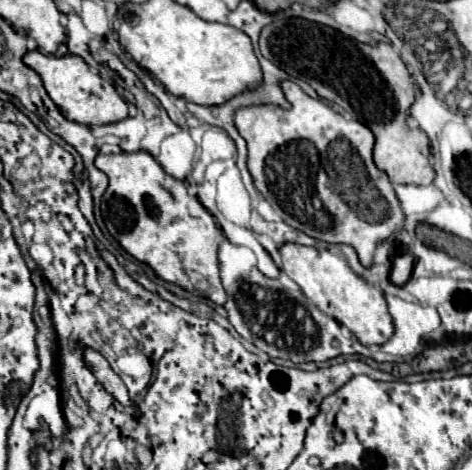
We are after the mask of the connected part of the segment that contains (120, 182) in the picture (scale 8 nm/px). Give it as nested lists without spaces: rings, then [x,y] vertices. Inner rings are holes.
[[[145,151],[97,155],[95,167],[109,177],[101,215],[107,231],[119,245],[137,261],[147,263],[159,279],[175,283],[191,295],[223,305],[227,293],[219,279],[217,249],[225,237],[201,201],[187,193],[185,183],[167,175]]]

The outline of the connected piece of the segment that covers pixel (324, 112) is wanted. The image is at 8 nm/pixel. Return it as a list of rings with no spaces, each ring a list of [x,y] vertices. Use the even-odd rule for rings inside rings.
[[[283,81],[283,93],[291,103],[291,109],[275,105],[243,107],[235,113],[235,125],[239,135],[247,141],[249,157],[247,167],[257,191],[267,199],[275,213],[293,229],[307,233],[313,239],[325,243],[351,245],[363,267],[373,265],[375,247],[389,239],[397,227],[403,225],[405,215],[389,183],[389,177],[373,163],[375,137],[369,127],[359,121],[347,121],[335,113],[327,103],[309,97],[293,81]]]

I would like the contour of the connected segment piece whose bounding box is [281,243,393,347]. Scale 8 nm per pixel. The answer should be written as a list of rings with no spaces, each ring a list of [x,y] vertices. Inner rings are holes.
[[[285,243],[281,247],[283,267],[281,271],[289,275],[305,293],[305,297],[315,303],[323,313],[345,325],[363,345],[383,345],[393,335],[393,319],[389,317],[383,291],[369,285],[363,277],[353,273],[347,261],[329,251],[317,251],[315,247],[303,247],[295,243]]]

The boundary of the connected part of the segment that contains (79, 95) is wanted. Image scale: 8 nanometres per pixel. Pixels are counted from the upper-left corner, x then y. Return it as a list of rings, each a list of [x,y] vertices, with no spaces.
[[[31,51],[23,57],[23,63],[39,73],[47,95],[53,99],[53,103],[61,109],[61,113],[69,121],[81,125],[111,125],[129,117],[127,101],[115,91],[113,85],[109,85],[105,79],[93,73],[81,57],[77,55],[53,57],[53,55],[43,55],[39,51]]]

